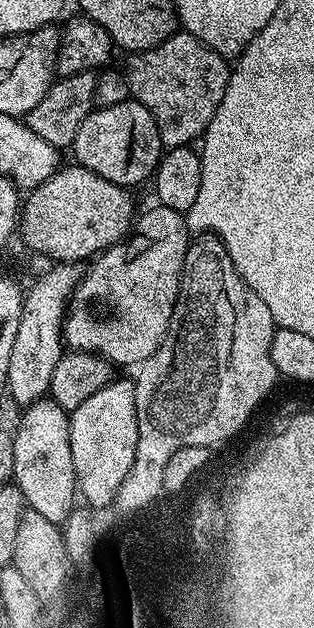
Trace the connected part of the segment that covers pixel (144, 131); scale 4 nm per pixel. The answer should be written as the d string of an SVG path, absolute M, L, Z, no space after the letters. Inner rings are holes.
M130 98L119 102L119 106L94 107L83 126L79 126L79 134L75 134L71 155L80 167L99 174L99 178L132 189L133 184L141 184L145 179L146 183L156 173L163 145L151 110Z

